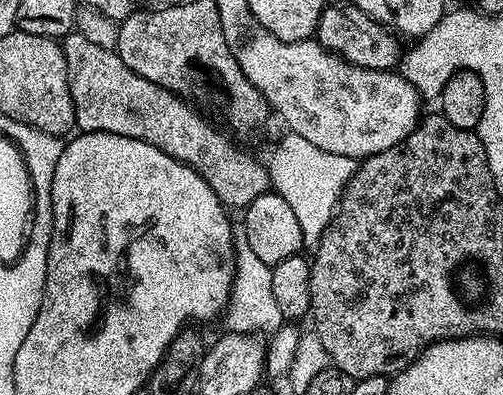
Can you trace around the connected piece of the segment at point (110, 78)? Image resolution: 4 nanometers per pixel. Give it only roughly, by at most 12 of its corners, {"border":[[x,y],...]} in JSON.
{"border":[[80,32],[62,44],[79,132],[198,171],[232,211],[267,168],[185,98]]}

